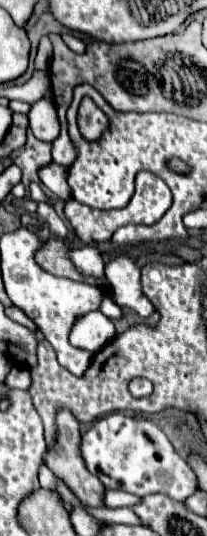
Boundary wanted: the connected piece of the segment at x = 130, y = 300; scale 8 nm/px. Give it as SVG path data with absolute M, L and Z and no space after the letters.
M117 255L105 265L105 277L111 283L111 295L115 293L115 303L121 307L131 307L135 309L143 319L153 315L153 305L145 295L141 293L141 283L139 283L139 267L137 263L127 257L127 255Z

